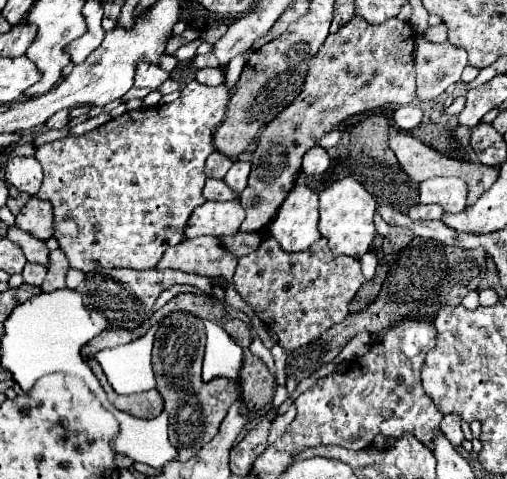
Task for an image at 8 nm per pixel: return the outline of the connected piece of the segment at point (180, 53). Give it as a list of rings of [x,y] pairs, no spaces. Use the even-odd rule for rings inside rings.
[[[195,39],[195,41],[189,41],[189,43],[185,43],[185,45],[181,45],[175,53],[173,53],[173,57],[177,59],[177,61],[185,61],[185,59],[191,59],[193,55],[195,55],[195,51],[197,51],[197,47],[201,45],[201,41],[199,39]]]

